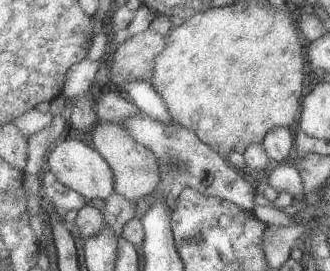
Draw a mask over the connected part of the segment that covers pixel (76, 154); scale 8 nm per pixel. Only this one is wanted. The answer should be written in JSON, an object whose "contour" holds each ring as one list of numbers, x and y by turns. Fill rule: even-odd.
{"contour":[[62,140,47,158,49,169,65,187,75,190,84,200,108,200,116,192,116,179,108,161,93,147,89,140]]}

